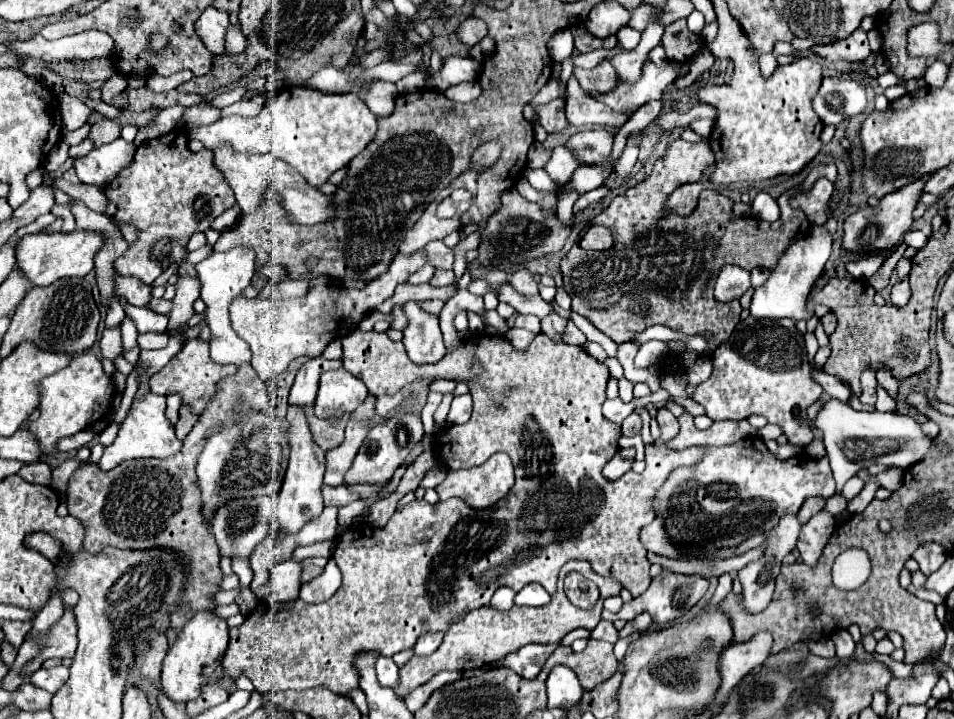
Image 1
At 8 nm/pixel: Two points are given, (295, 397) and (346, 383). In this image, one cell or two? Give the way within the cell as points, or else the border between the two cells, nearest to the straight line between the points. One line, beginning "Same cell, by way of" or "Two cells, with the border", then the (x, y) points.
Two cells, with the border (311, 410), (319, 390), (320, 376), (325, 371), (338, 370), (339, 367), (343, 367)

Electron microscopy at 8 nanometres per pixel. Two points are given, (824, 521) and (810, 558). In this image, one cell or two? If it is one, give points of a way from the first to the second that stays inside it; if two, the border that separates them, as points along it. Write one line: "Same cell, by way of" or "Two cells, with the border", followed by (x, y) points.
Same cell, by way of (816, 540)

